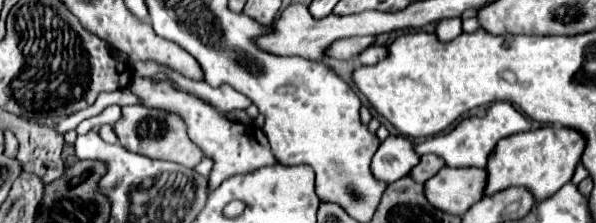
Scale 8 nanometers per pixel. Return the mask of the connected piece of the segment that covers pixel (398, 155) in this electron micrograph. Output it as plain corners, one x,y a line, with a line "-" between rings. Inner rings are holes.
389,136
381,142
373,156
371,172
377,180
391,184
409,174
409,170
419,162
413,144
405,136

